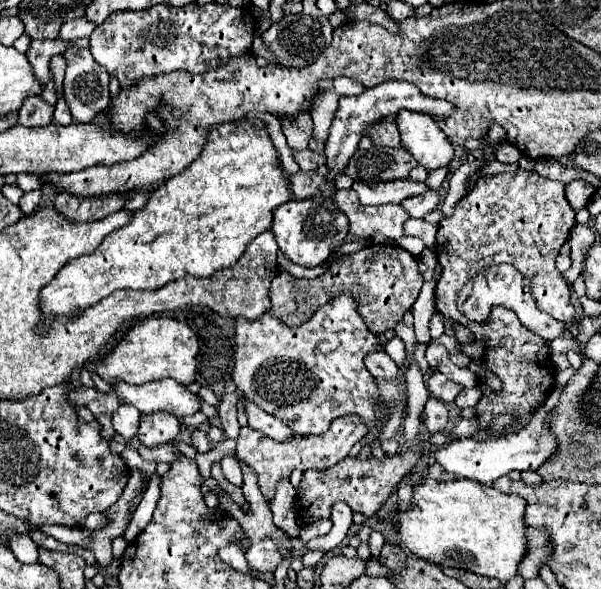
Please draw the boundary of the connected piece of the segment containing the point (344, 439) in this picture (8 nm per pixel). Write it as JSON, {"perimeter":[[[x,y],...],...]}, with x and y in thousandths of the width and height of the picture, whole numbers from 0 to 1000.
{"perimeter":[[[592,703],[559,710],[552,716],[549,730],[536,740],[496,740],[496,744],[489,744],[489,750],[456,750],[456,747],[443,744],[439,737],[429,737],[429,730],[419,730],[416,723],[409,723],[409,727],[399,727],[391,769],[399,783],[409,784],[416,795],[426,798],[429,822],[433,822],[439,846],[453,849],[456,835],[459,835],[459,822],[469,808],[479,812],[489,795],[539,798],[546,791],[556,791],[559,784],[572,781],[579,774],[582,761],[596,747],[602,747],[609,737],[612,737],[612,727],[602,716],[602,710]]]}

